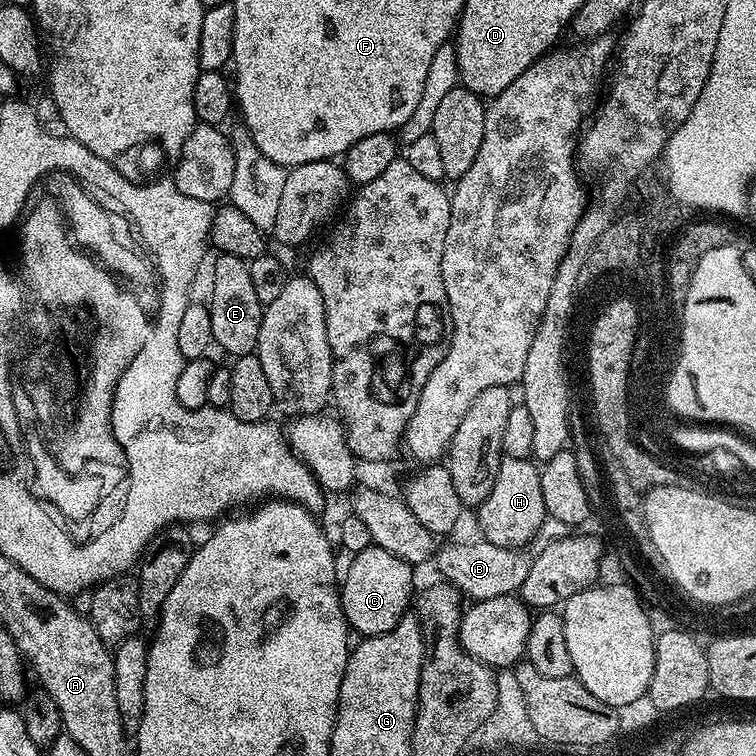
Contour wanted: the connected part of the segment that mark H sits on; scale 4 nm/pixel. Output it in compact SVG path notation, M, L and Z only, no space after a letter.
M504 456L500 462L498 478L494 478L494 490L480 503L480 528L483 539L494 546L503 548L523 548L531 545L532 539L539 537L546 513L542 502L542 482L540 468L531 459Z

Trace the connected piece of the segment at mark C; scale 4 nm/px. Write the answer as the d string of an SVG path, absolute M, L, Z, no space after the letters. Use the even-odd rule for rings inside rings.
M378 547L367 548L351 557L348 569L343 569L339 581L340 605L344 618L353 633L360 632L361 637L386 634L398 626L398 622L409 611L414 600L412 592L413 565L402 558L390 554L390 550Z

